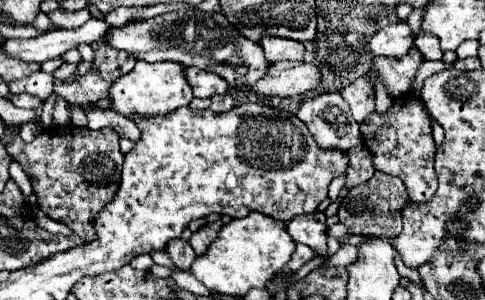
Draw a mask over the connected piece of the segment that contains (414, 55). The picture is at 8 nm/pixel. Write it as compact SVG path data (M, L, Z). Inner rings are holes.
M413 48L407 56L399 58L399 60L373 58L373 66L375 66L377 74L381 76L391 98L397 98L397 94L409 92L421 64L423 64L423 56L417 48Z

